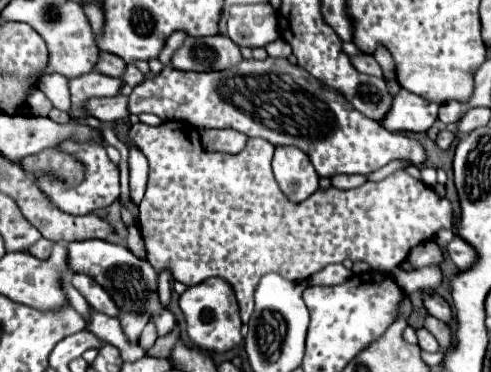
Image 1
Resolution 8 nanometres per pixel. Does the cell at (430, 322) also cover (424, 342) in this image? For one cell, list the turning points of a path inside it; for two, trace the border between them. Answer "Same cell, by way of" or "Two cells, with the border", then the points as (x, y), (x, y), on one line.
Two cells, with the border (423, 328), (427, 329), (427, 331), (430, 331), (431, 335), (433, 335), (433, 337), (437, 339), (440, 345), (440, 350)

